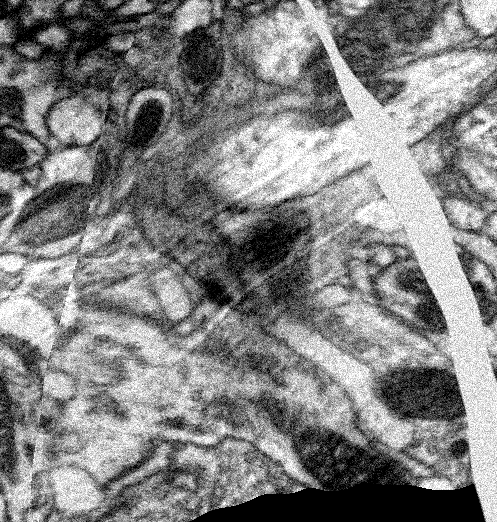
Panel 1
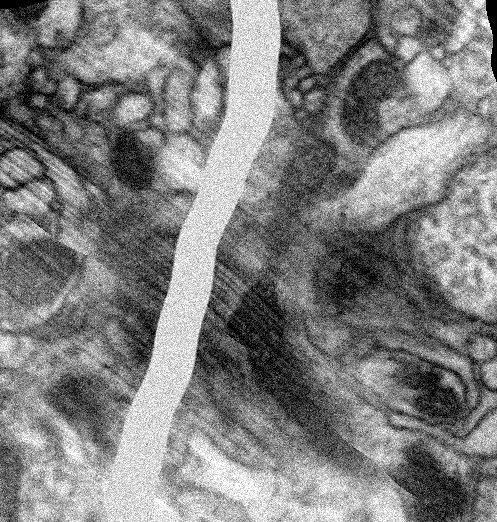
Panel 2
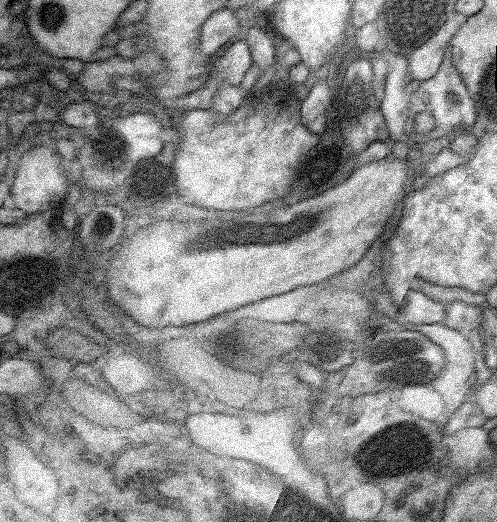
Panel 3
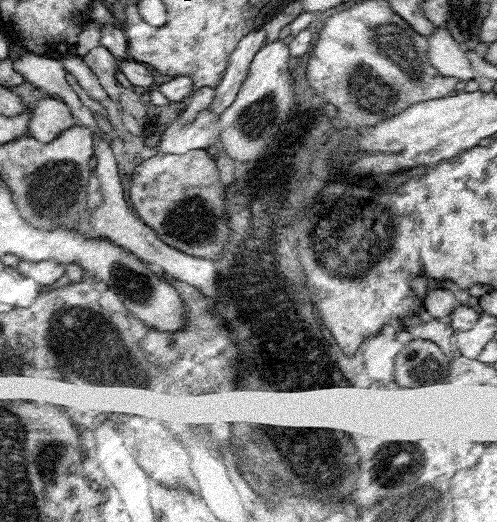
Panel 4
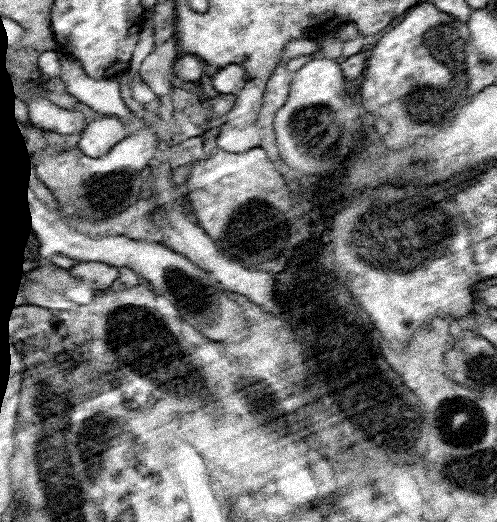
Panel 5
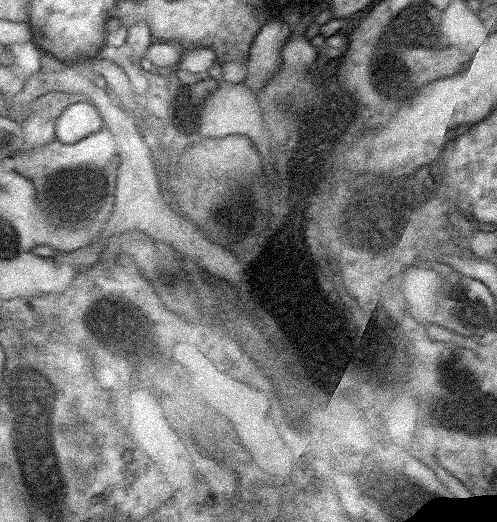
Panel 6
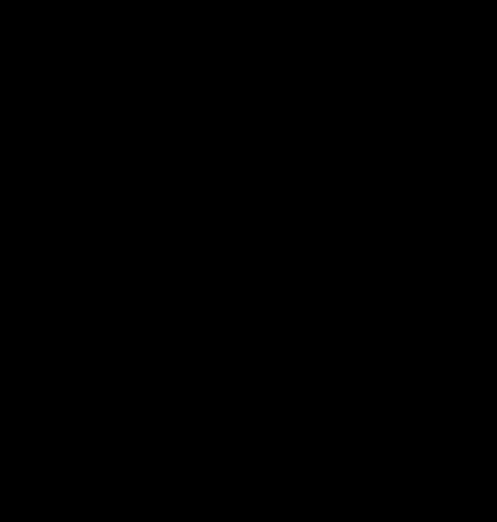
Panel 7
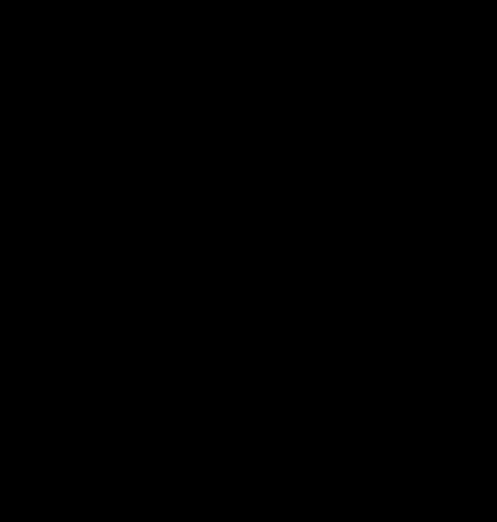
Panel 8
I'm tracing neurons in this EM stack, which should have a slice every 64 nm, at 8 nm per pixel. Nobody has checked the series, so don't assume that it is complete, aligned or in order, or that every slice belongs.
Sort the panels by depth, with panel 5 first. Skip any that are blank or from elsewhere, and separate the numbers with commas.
5, 4, 6, 2, 1, 3

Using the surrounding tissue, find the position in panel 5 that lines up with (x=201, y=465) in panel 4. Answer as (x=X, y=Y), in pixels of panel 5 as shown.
(x=268, y=445)

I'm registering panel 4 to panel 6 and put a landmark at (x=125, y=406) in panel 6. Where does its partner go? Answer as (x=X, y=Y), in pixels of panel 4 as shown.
(x=92, y=438)

